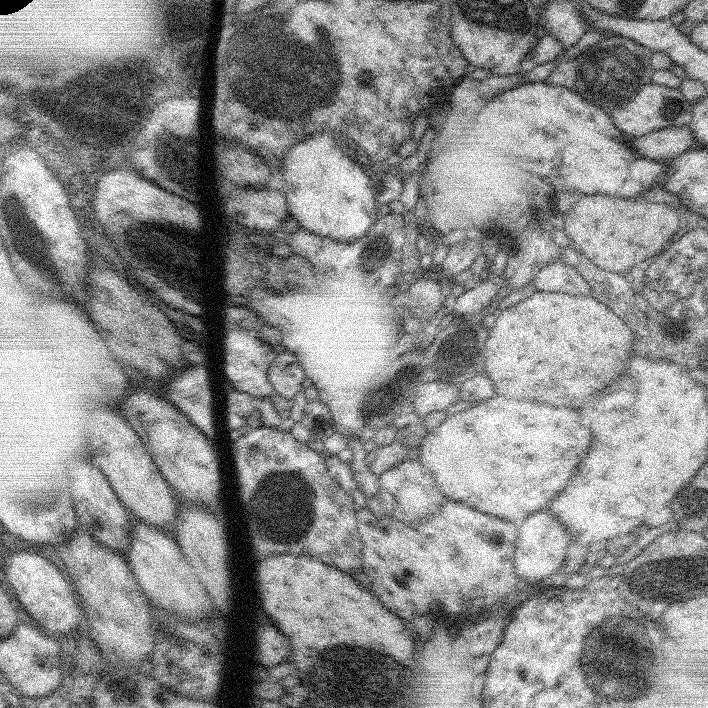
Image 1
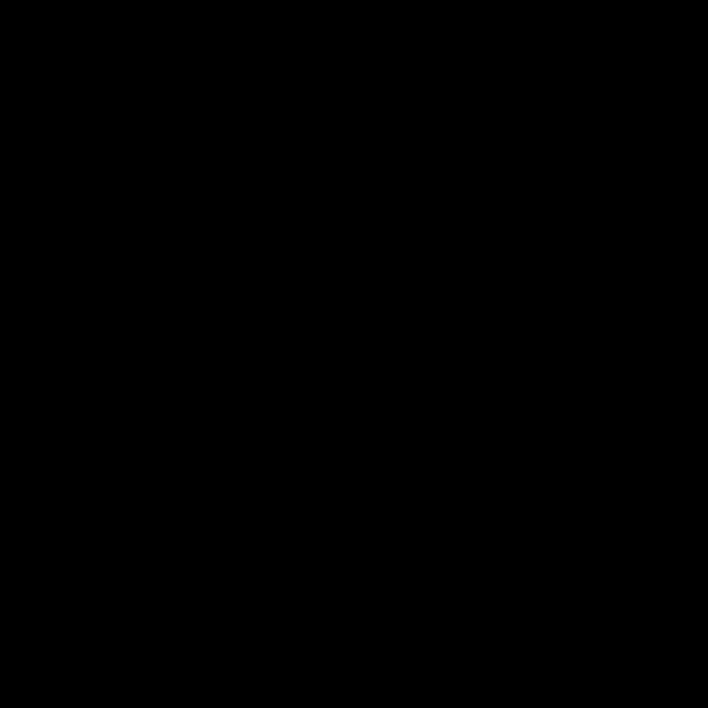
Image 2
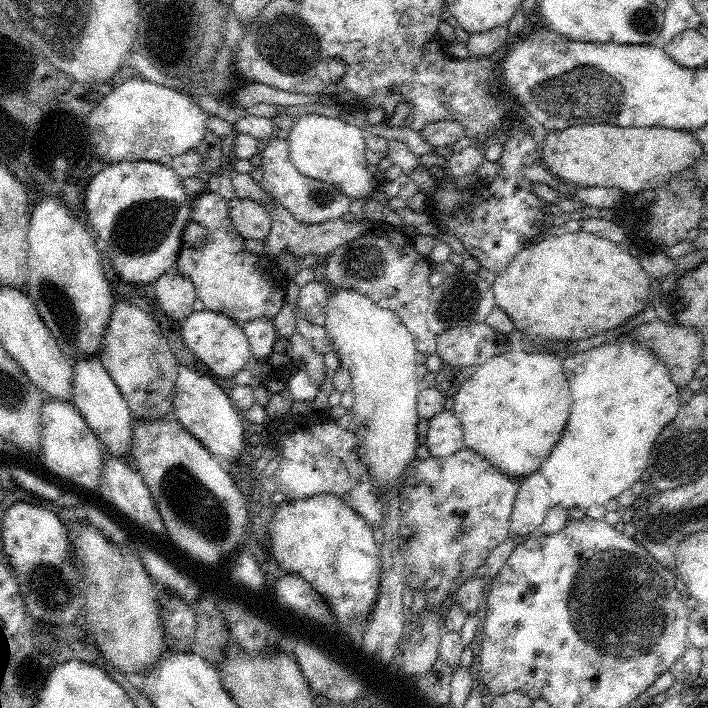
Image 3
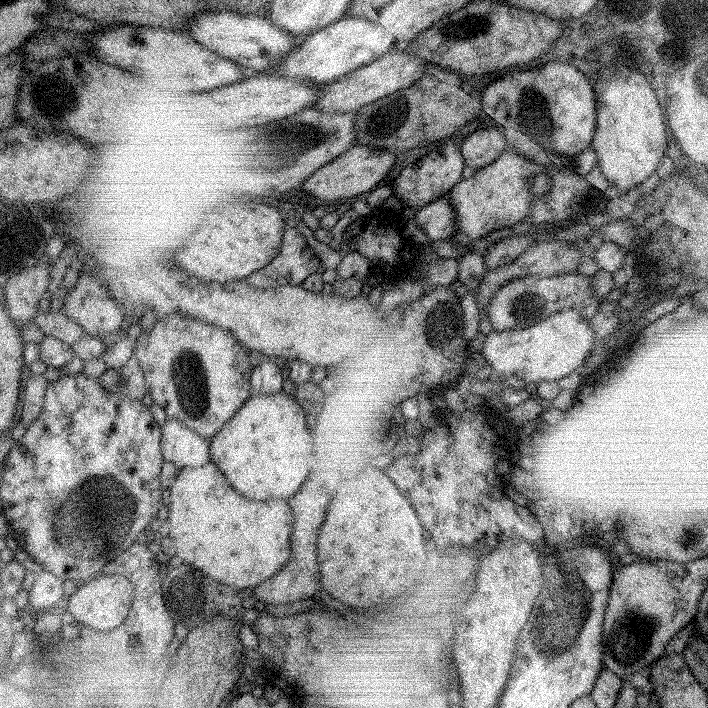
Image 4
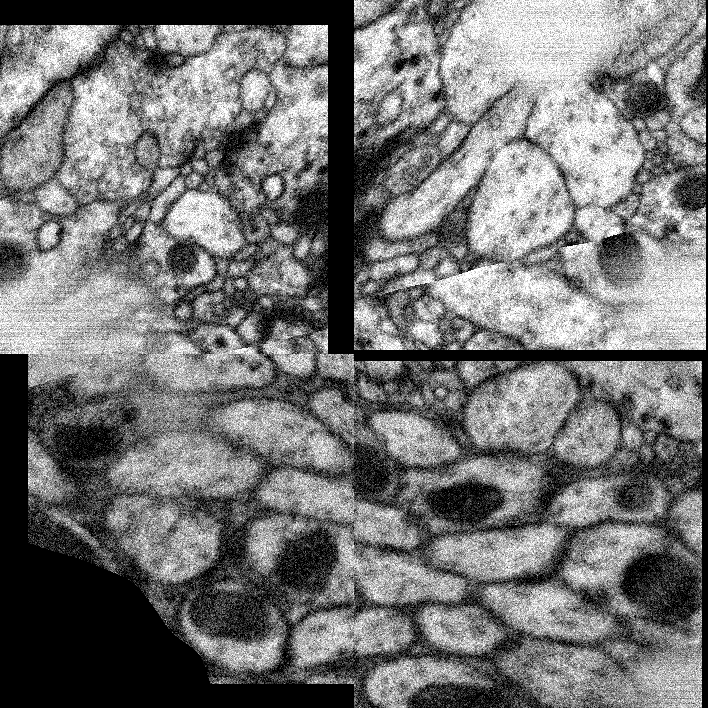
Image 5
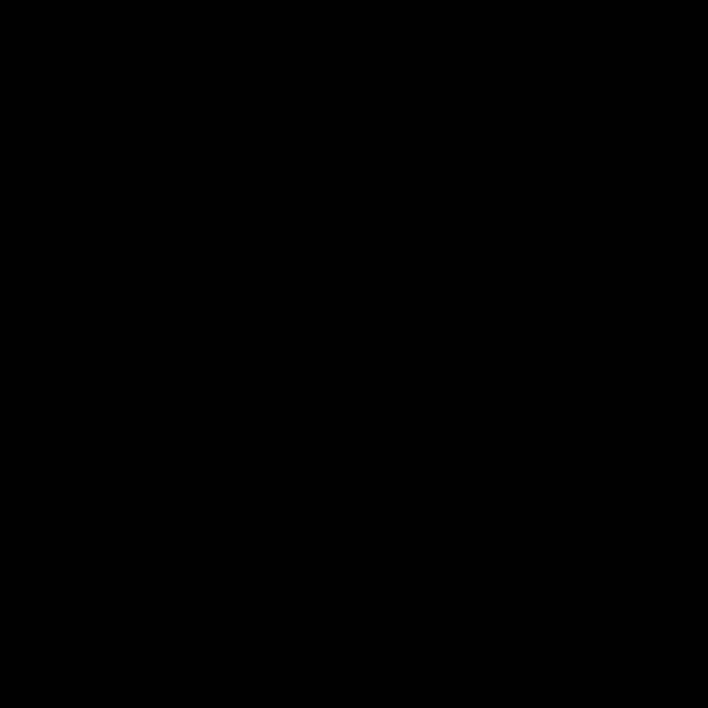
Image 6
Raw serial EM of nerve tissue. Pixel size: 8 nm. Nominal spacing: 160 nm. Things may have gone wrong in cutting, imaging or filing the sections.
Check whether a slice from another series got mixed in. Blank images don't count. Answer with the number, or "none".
none

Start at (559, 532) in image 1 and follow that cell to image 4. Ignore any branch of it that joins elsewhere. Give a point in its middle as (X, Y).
(188, 451)

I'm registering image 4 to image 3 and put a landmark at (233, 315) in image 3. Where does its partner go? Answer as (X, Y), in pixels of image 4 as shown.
(449, 198)

